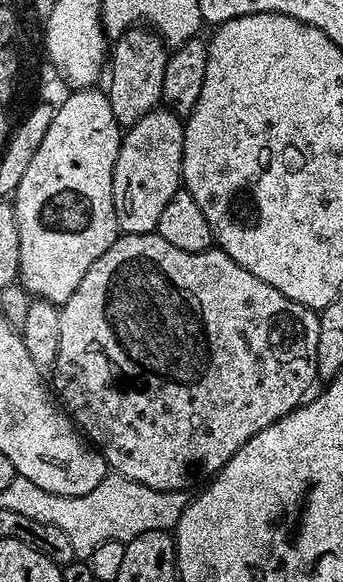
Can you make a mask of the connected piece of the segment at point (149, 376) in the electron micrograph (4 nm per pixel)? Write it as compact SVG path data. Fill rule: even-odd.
M157 231L145 232L144 234L128 232L119 235L114 245L108 250L104 250L104 254L100 254L100 258L96 258L96 262L92 262L88 274L84 274L84 278L80 278L80 286L76 286L72 298L68 298L66 303L61 305L60 350L56 354L56 362L52 366L52 373L54 372L52 388L62 407L66 409L70 419L78 425L86 439L101 452L107 465L117 475L126 476L130 480L135 480L144 486L155 488L161 492L180 492L189 489L189 484L196 483L201 476L206 476L205 478L213 477L228 462L228 458L232 458L232 454L236 454L236 450L240 450L240 446L244 446L244 442L248 442L248 438L260 434L260 430L272 426L272 422L276 422L281 416L287 416L288 413L293 412L295 408L299 407L307 399L308 393L306 391L319 379L317 374L317 343L319 341L320 326L318 322L319 313L315 309L300 306L300 302L292 302L292 298L284 298L284 294L280 294L280 290L276 290L272 286L268 286L268 282L256 278L256 274L248 274L248 270L244 270L244 266L236 263L226 252L221 250L189 252L188 250L180 250L180 246L172 246L172 242L168 242L163 236L159 236Z

